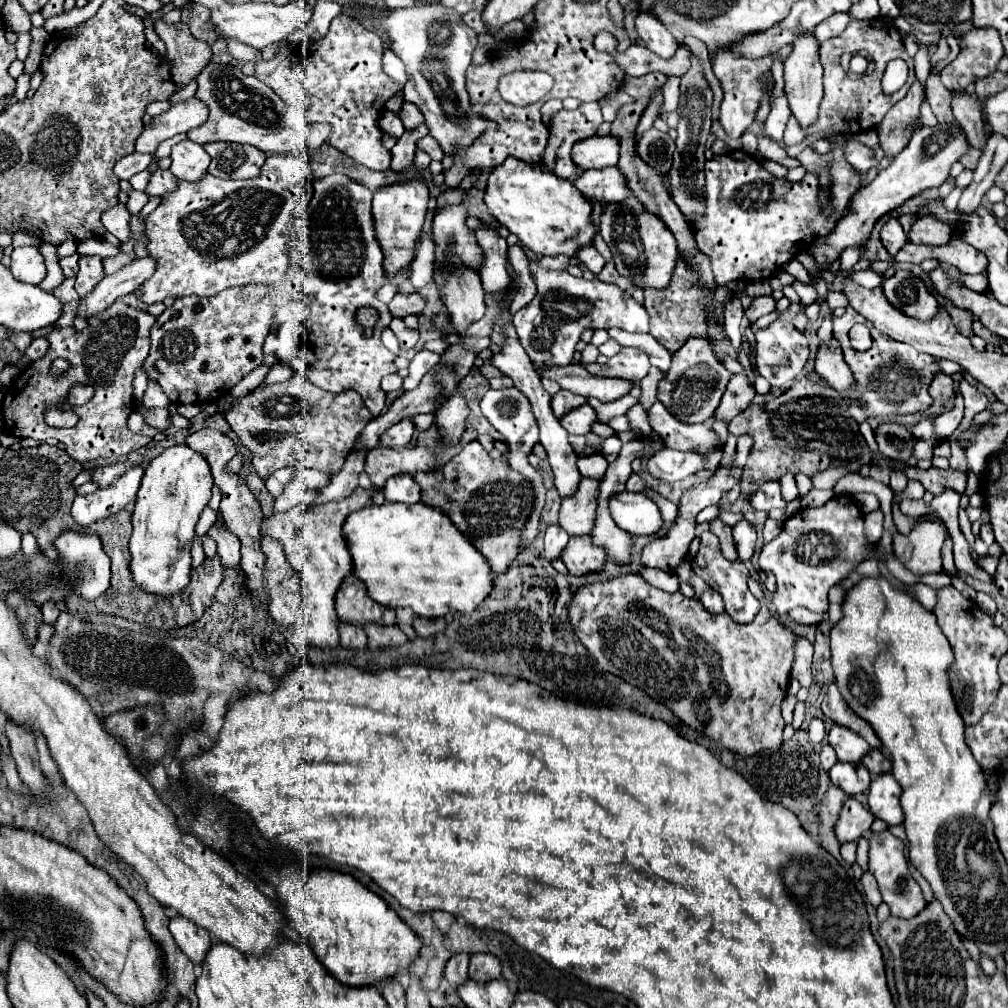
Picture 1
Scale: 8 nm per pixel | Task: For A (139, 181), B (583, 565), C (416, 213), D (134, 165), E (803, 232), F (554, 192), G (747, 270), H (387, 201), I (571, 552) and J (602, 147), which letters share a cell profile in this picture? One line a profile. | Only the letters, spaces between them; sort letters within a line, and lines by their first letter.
A
B I
C H
D
E G
F
J

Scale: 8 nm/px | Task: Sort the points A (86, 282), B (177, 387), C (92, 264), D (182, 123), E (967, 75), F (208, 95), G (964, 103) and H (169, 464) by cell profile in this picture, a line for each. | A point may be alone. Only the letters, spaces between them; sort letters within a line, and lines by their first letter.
A C
B
D
E
F
G
H

